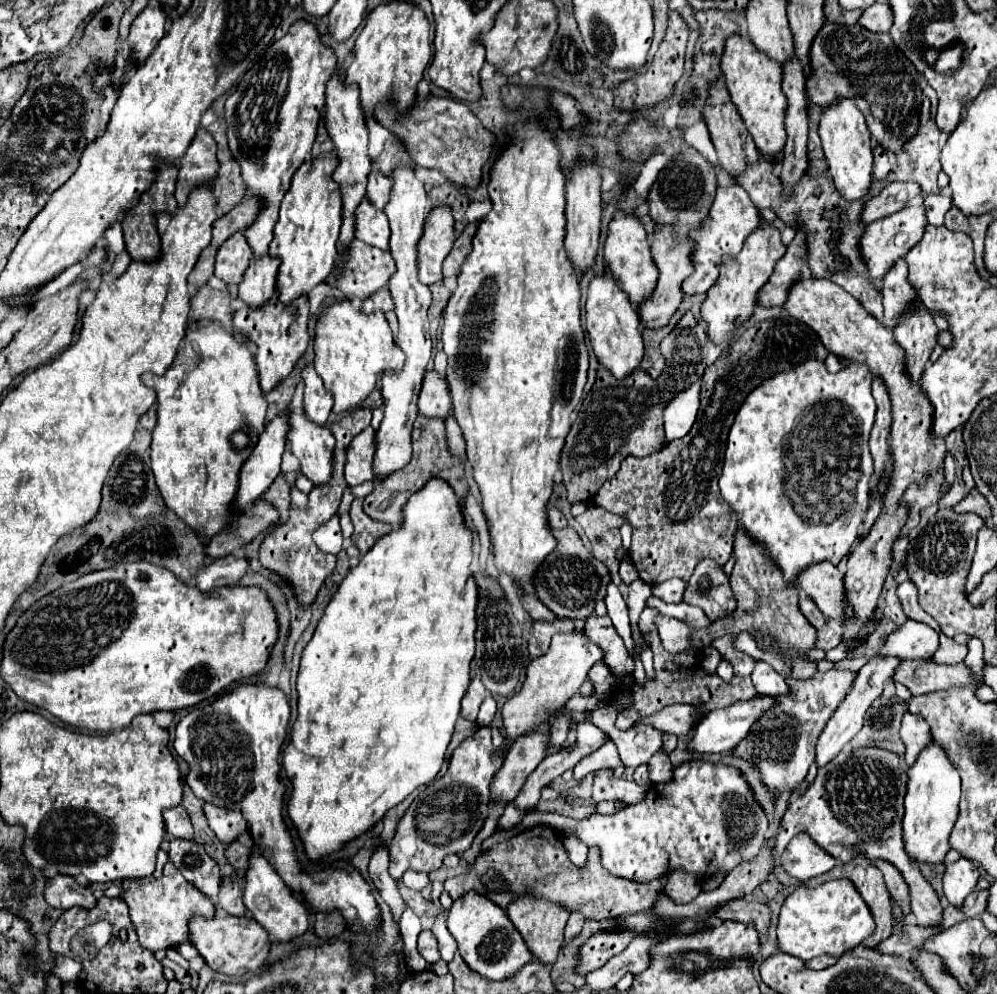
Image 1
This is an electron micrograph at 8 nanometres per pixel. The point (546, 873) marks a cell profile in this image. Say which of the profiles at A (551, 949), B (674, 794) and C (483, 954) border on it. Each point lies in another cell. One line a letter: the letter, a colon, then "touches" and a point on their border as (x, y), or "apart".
A: touches (541, 899)
B: touches (621, 876)
C: touches (481, 895)

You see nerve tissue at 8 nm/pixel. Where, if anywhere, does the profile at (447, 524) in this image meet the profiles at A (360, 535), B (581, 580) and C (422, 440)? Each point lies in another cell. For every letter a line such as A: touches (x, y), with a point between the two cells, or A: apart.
A: touches (374, 543)
B: apart
C: touches (421, 488)

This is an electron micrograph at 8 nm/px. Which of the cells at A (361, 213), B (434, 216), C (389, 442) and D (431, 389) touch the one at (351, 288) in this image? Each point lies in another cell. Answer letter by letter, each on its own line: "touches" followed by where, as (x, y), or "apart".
A: touches (371, 244)
B: apart
C: touches (395, 266)
D: apart

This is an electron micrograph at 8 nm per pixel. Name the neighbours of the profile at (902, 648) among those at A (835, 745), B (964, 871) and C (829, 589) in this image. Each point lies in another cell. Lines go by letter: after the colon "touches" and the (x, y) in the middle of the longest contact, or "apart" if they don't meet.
A: touches (887, 657)
B: apart
C: apart

